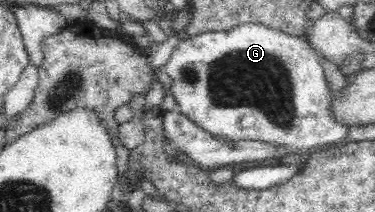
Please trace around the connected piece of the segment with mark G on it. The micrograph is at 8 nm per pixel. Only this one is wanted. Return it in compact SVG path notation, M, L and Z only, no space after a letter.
M241 24L227 32L204 32L181 41L162 69L172 80L170 89L177 109L217 137L271 141L274 146L291 148L292 159L296 159L313 148L329 147L347 136L348 128L336 124L328 112L332 92L319 56L307 39L260 24Z

